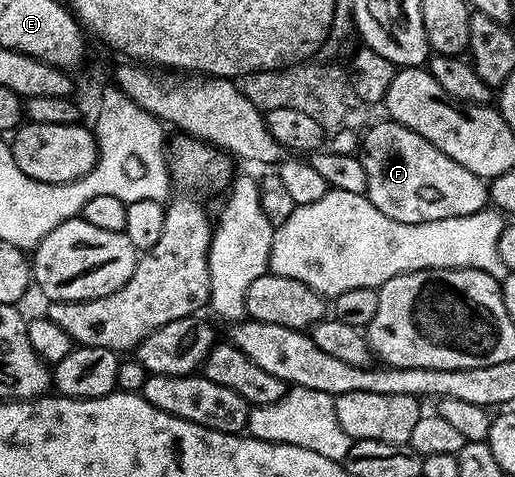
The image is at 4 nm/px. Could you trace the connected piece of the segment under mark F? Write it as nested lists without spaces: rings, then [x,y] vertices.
[[[384,122],[375,124],[366,135],[362,134],[359,139],[359,158],[363,169],[367,172],[365,195],[373,202],[375,209],[379,209],[379,213],[387,213],[387,217],[404,223],[426,223],[427,221],[443,221],[447,217],[467,217],[471,213],[486,210],[490,202],[486,180],[471,173],[471,169],[463,169],[459,161],[435,149],[431,141],[407,129],[402,123]]]

